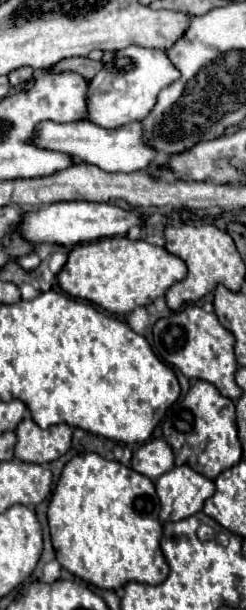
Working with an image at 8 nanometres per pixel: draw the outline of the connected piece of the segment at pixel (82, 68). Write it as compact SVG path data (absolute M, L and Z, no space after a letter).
M69 58L69 60L61 60L61 62L55 64L51 70L53 70L53 72L71 70L71 72L81 74L85 80L91 80L91 78L97 74L97 70L101 70L101 68L103 68L101 62L99 62L99 66L97 66L97 62L93 62L93 60L89 60L89 58Z

